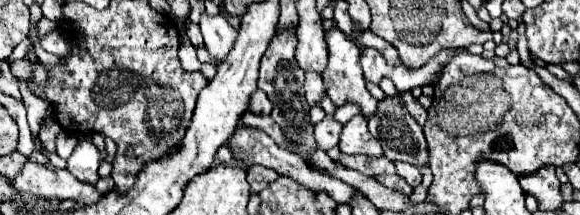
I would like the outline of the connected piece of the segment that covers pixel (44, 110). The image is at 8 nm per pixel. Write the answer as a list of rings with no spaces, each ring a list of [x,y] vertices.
[[[22,80],[18,81],[21,94],[23,96],[22,100],[27,111],[27,121],[32,132],[33,142],[36,151],[41,150],[41,143],[36,137],[40,130],[40,123],[51,111],[51,106],[47,102],[37,98],[34,94],[30,92],[27,88],[27,84]]]

